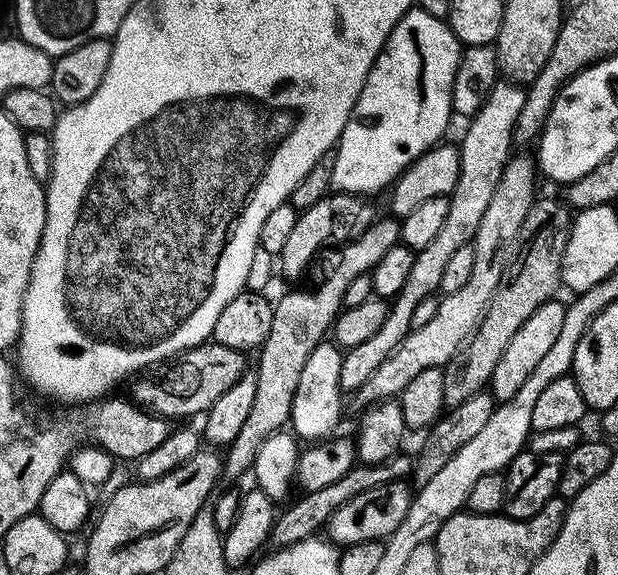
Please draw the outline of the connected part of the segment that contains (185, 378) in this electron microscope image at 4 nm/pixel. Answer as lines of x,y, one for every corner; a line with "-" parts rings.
213,342
198,344
186,352
179,352
160,364
153,365
135,375
132,380
132,399
140,408
155,412
157,416
194,416
204,414
248,370
247,353

